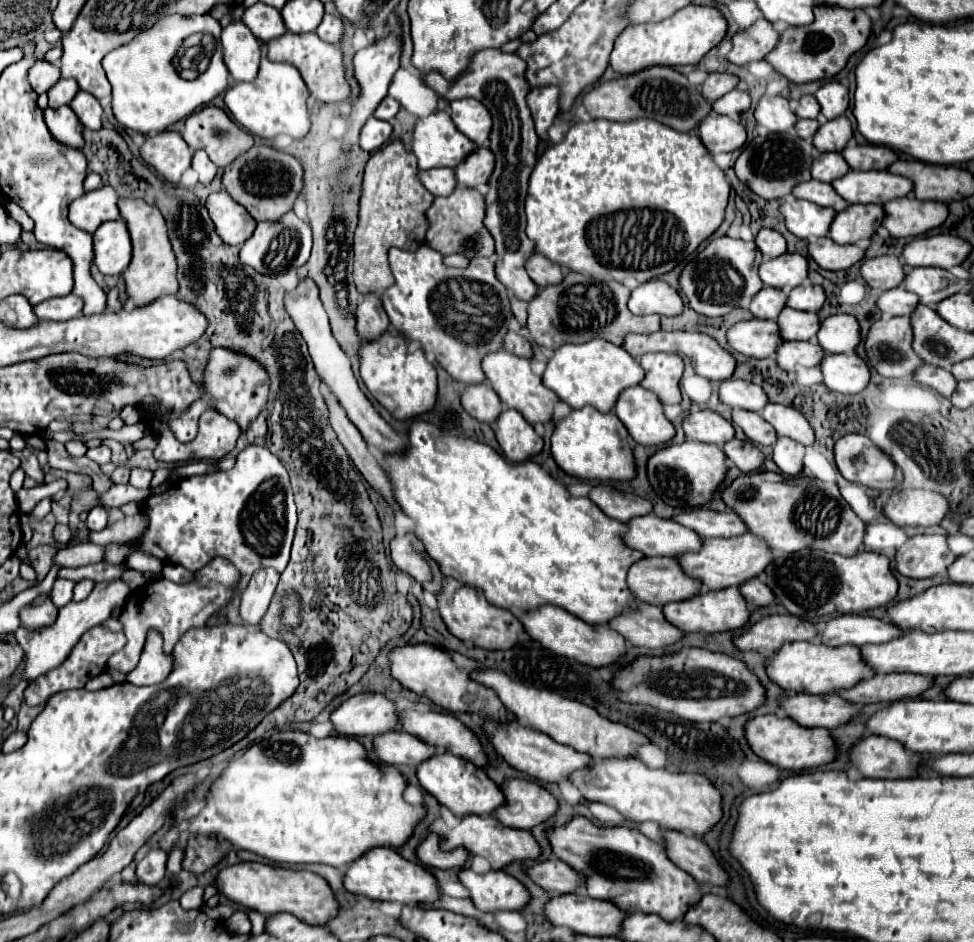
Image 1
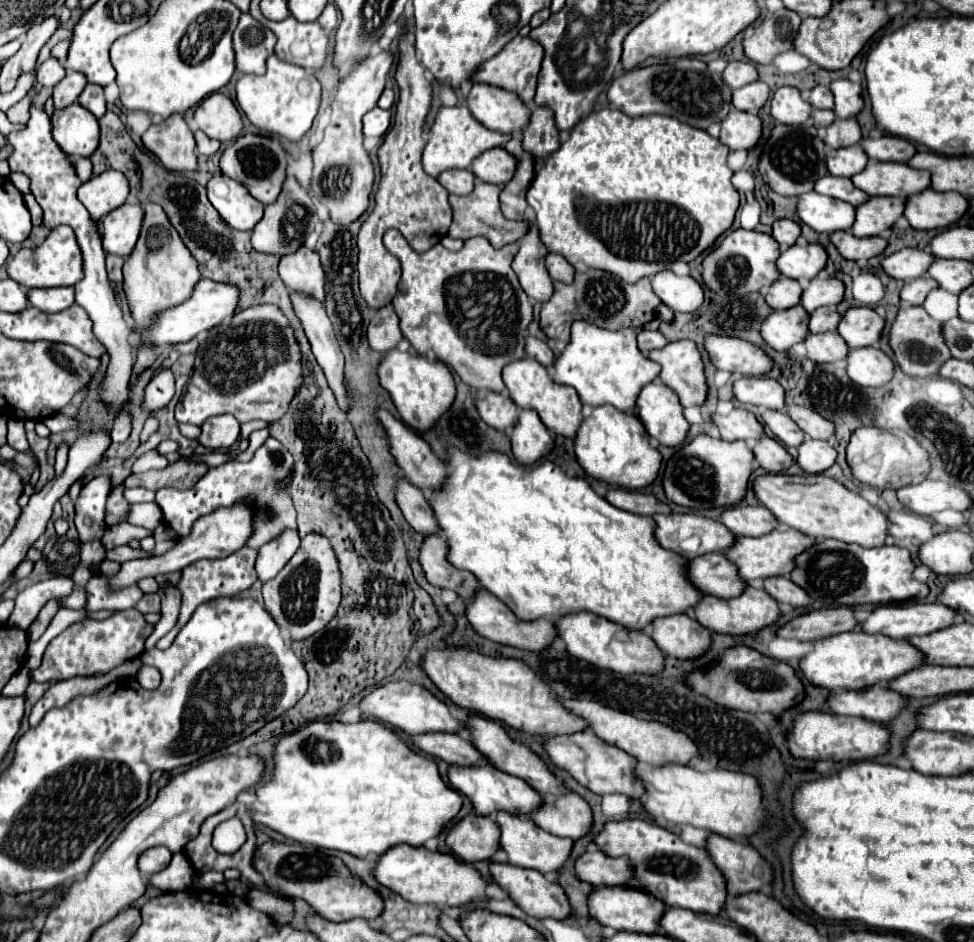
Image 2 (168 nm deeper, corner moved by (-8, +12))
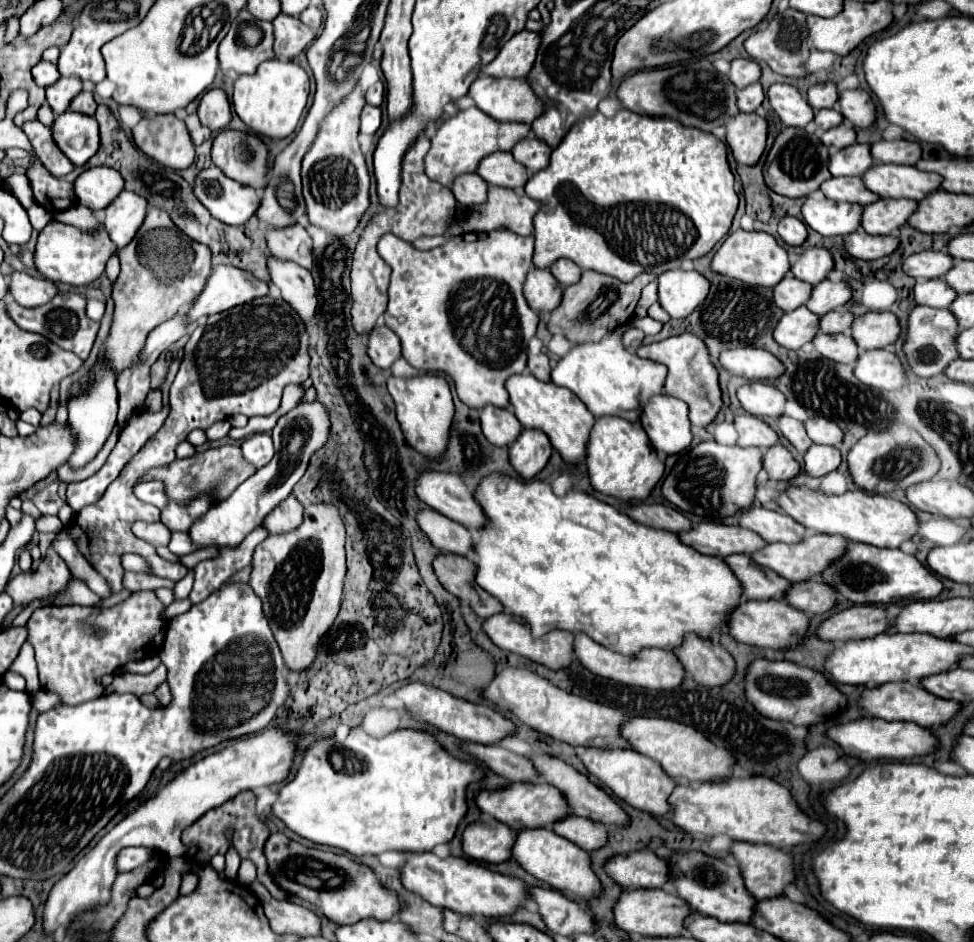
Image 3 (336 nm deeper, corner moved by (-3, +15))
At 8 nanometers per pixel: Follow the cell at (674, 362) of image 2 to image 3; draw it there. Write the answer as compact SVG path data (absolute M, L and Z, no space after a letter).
M679 334L679 336L665 338L661 342L645 344L641 348L637 348L637 356L661 362L669 368L663 390L669 396L675 396L689 406L691 424L705 428L707 424L711 424L715 420L715 416L721 408L721 390L719 390L719 382L717 382L717 368L711 364L709 352L707 352L705 344L701 344L701 340L697 340L697 336Z

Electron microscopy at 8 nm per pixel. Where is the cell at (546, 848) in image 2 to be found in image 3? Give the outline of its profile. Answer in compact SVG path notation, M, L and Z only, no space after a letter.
M523 828L523 830L519 830L515 844L511 848L511 854L523 870L527 870L531 876L535 876L541 882L547 882L551 888L557 888L557 890L569 888L583 898L593 898L601 892L601 884L589 866L587 852L581 850L577 844L569 842L567 838L557 836L549 828L533 828L533 830Z

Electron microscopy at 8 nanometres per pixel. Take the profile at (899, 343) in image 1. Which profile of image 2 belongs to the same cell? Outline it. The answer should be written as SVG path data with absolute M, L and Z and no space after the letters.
M904 307L898 311L890 329L890 347L896 353L896 361L904 373L914 377L934 377L938 375L942 363L950 359L950 349L942 337L942 323L932 319L924 307Z

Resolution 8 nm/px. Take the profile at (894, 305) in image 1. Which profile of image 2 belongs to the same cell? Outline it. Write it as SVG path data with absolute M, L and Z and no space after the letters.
M920 277L920 279L914 279L912 283L906 283L902 287L902 293L900 293L902 305L904 307L922 305L924 299L928 297L928 293L936 287L938 287L938 283L934 283L934 279L930 279L930 277Z

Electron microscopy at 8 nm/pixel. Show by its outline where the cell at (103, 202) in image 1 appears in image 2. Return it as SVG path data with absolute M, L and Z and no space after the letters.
M104 171L94 175L78 189L78 199L88 209L94 221L102 221L112 209L126 203L128 197L128 179L120 171Z

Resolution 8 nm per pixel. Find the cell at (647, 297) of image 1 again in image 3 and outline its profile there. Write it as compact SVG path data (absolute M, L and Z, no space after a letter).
M667 270L657 276L659 304L671 318L685 318L709 294L709 282L695 270Z

